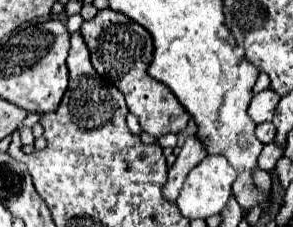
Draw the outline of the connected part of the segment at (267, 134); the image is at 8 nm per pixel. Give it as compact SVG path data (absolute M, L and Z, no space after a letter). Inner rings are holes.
M271 122L259 124L259 126L257 126L257 138L259 138L263 144L273 142L273 138L275 138L275 126L273 126Z

